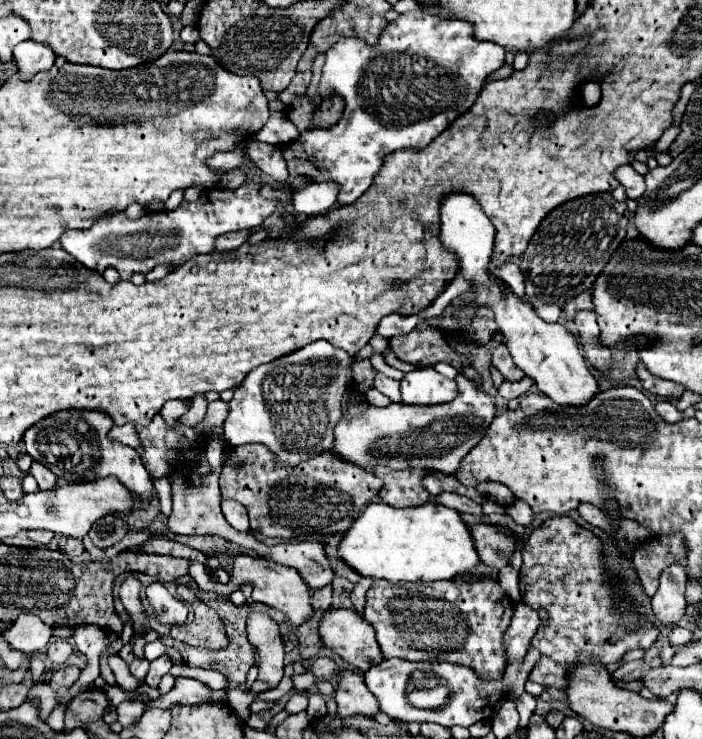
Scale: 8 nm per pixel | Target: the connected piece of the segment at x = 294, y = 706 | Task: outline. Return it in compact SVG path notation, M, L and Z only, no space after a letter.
M301 692L294 694L285 706L285 709L289 714L299 713L304 711L308 706L308 698L305 695L301 695Z

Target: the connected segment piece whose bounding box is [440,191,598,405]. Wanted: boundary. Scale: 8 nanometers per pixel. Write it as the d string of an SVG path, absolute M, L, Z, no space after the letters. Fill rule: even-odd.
M454 191L442 197L440 241L452 255L456 255L462 277L472 283L470 289L474 291L474 301L494 313L500 333L504 335L504 345L508 347L516 367L532 377L544 395L554 399L558 405L580 405L596 395L598 383L586 367L574 335L560 323L546 323L540 319L530 303L524 303L524 299L518 297L508 283L488 269L494 253L496 229L474 195Z

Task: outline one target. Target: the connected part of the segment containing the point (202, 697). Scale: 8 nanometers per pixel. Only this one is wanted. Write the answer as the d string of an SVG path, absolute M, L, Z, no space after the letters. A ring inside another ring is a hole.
M178 677L174 687L164 695L154 699L154 707L170 709L174 703L184 703L184 705L200 705L200 703L228 703L228 693L224 689L210 689L208 685L188 679L188 677Z

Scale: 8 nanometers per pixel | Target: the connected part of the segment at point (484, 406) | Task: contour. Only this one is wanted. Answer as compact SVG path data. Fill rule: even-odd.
M462 373L456 375L458 395L440 405L402 405L370 407L356 419L340 419L336 425L334 453L356 463L368 471L376 465L390 465L392 469L428 467L442 473L454 473L460 459L484 437L488 425L496 417L494 399Z

